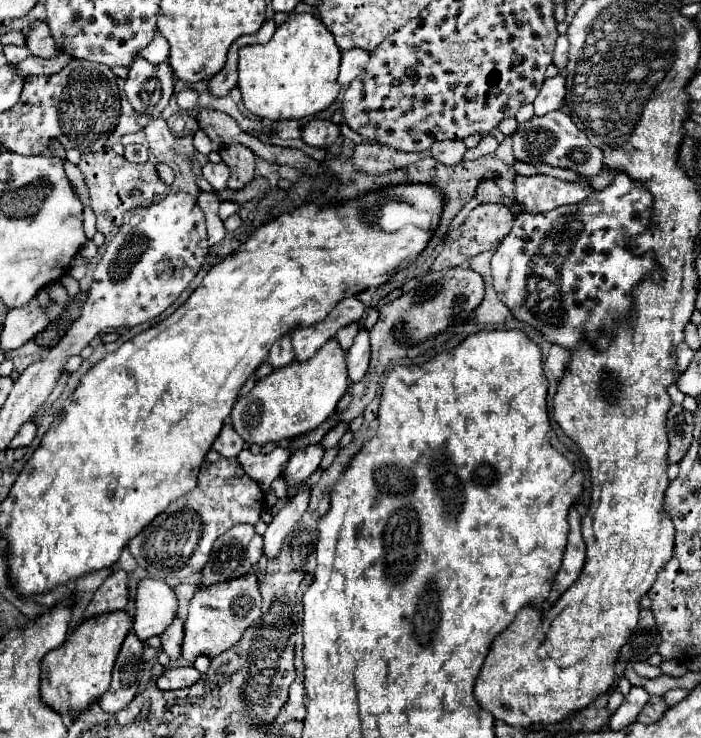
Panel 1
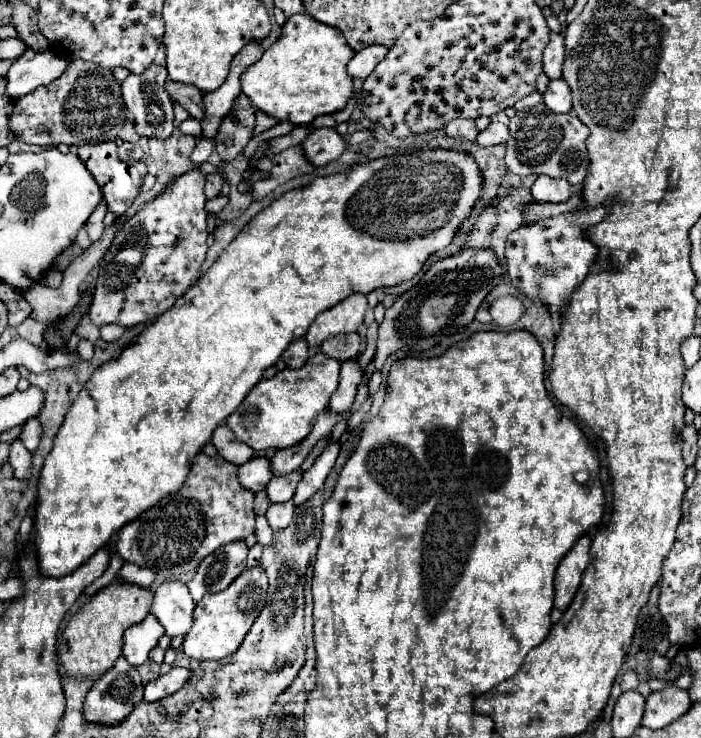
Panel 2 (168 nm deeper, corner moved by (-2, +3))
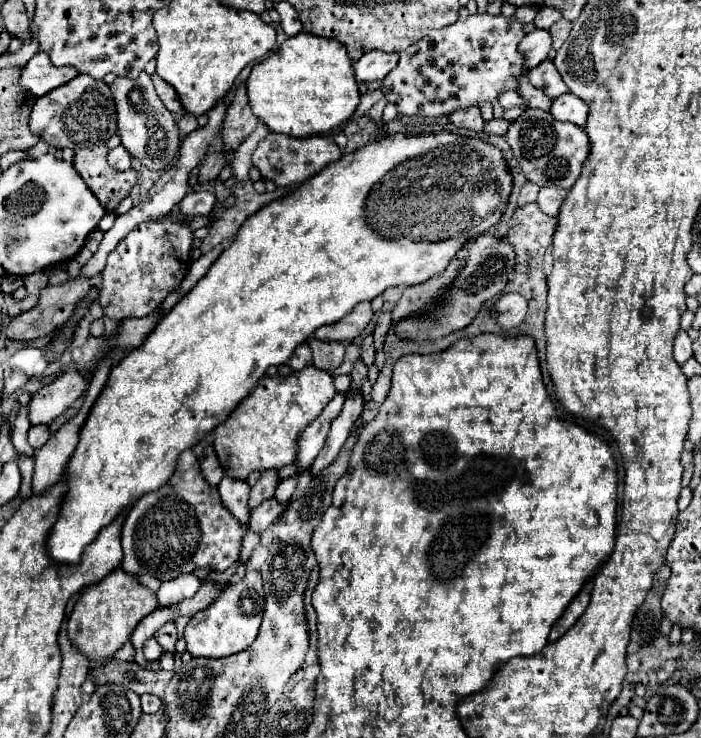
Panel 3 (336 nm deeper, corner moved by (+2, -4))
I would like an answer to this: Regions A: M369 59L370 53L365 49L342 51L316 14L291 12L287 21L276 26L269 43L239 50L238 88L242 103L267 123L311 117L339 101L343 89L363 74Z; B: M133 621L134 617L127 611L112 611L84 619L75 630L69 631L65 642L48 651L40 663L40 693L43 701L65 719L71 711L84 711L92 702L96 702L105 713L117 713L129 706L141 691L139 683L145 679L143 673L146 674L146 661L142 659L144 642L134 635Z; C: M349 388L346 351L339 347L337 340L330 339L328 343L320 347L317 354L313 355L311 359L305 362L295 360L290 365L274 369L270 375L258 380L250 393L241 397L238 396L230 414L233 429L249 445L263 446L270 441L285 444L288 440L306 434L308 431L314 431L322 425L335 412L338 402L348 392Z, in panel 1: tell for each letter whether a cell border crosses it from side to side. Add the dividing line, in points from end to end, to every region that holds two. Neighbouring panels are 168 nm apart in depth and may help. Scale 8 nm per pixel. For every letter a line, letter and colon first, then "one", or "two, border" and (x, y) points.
A: two, border (342, 51), (336, 78), (336, 82), (342, 89)
B: two, border (131, 630), (124, 638), (116, 654), (109, 685), (96, 699), (96, 702)
C: one

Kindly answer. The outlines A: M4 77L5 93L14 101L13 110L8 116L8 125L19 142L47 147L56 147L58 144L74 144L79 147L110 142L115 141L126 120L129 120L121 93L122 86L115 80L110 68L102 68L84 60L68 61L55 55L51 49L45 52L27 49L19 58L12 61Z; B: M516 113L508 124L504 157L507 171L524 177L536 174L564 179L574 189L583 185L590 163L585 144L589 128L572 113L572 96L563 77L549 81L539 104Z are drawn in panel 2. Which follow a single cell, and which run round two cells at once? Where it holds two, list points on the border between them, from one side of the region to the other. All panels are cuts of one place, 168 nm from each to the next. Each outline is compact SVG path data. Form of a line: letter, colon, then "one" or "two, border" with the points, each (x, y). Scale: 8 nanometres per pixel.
A: two, border (69, 61), (66, 69), (60, 75), (13, 100)
B: two, border (542, 100), (552, 111), (571, 112)

